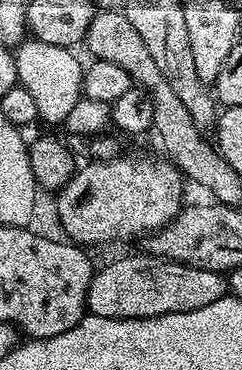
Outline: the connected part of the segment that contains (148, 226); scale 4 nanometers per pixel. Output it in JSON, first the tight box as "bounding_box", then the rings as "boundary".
{"bounding_box":[55,156,185,246],"boundary":[[[115,156],[112,160],[95,160],[78,169],[71,181],[58,189],[55,212],[59,215],[62,235],[80,246],[111,244],[114,240],[146,238],[171,221],[184,207],[183,184],[185,177],[166,159],[154,160],[151,156]]]}

